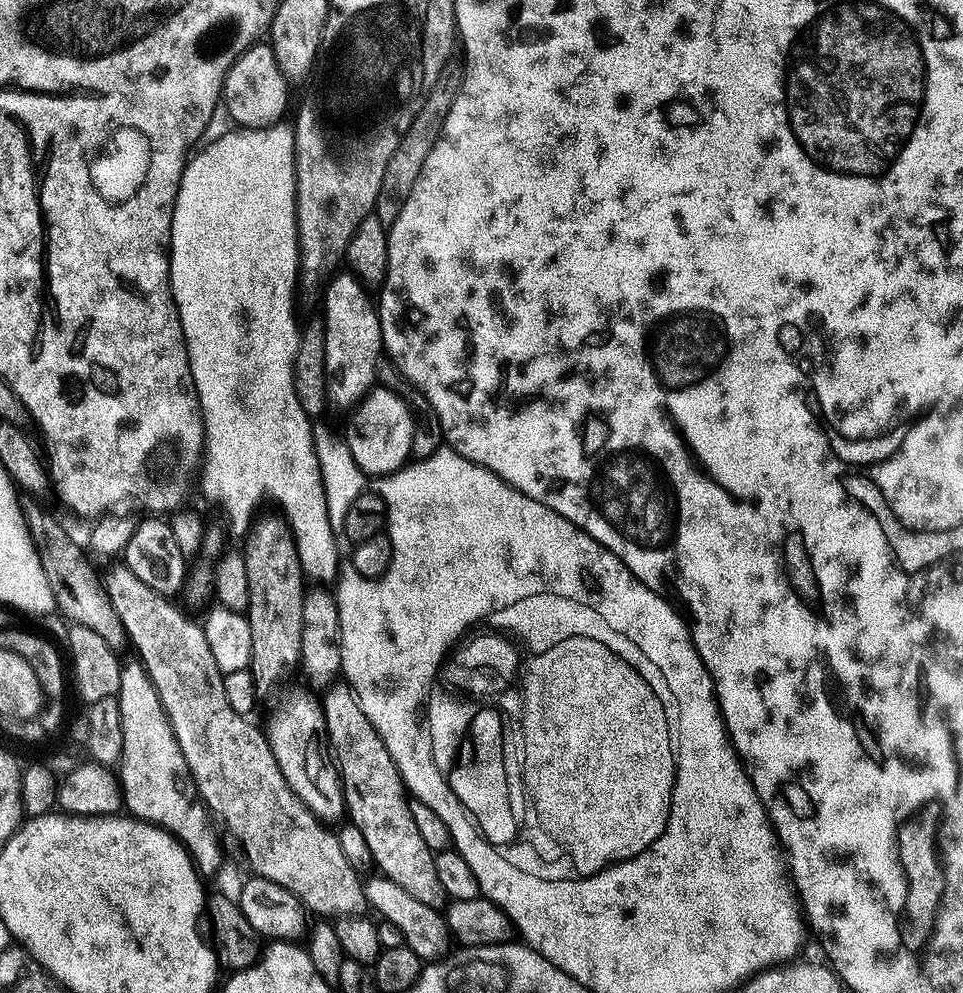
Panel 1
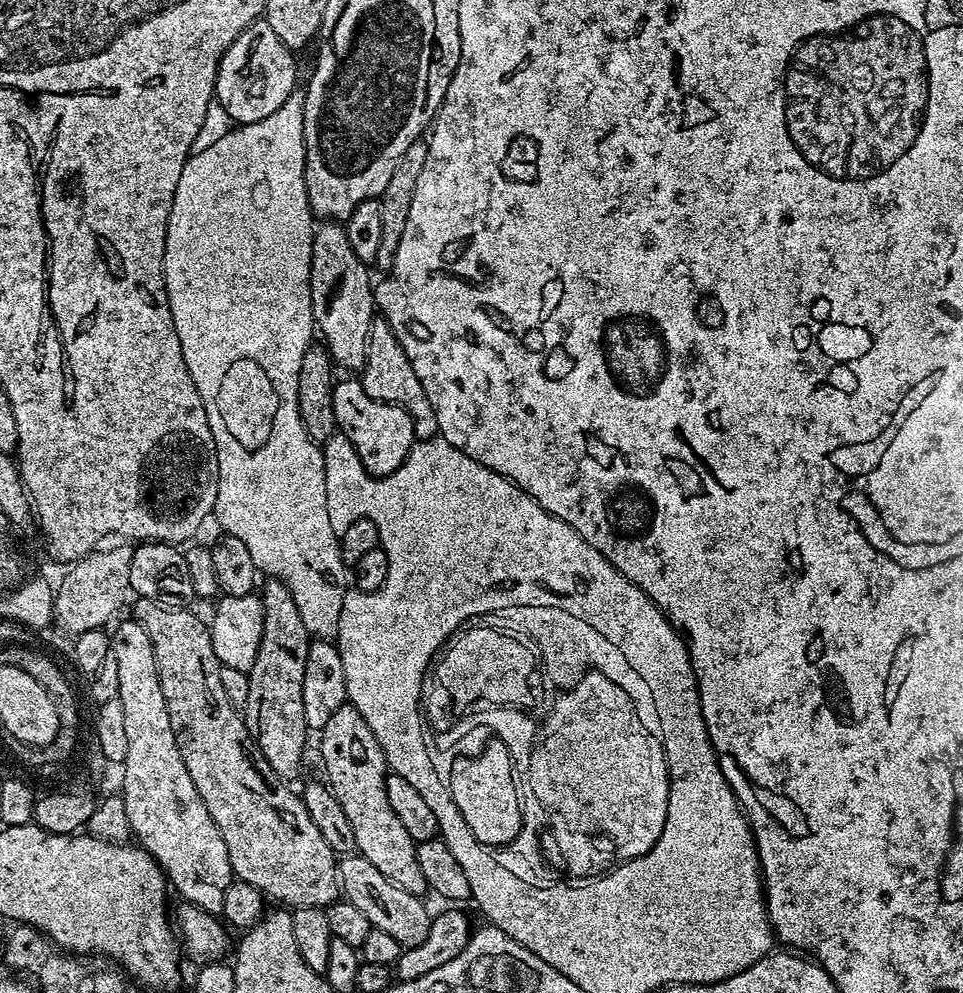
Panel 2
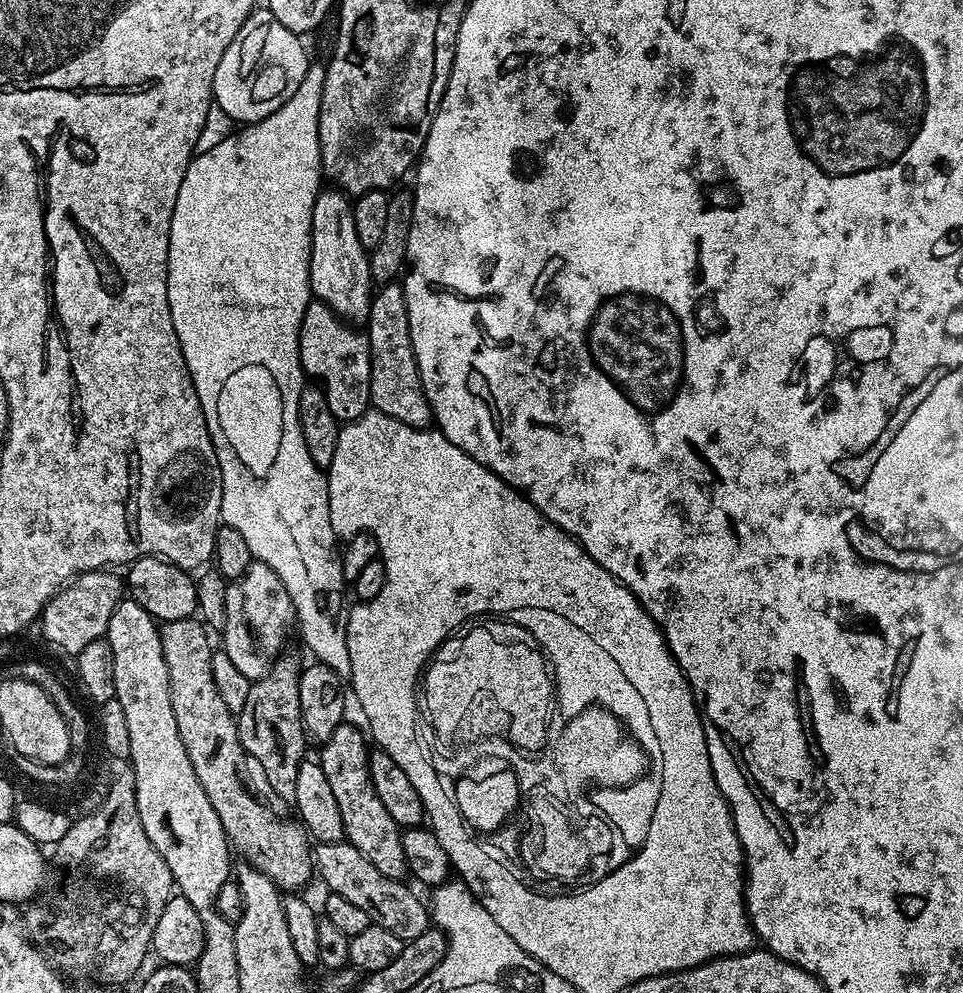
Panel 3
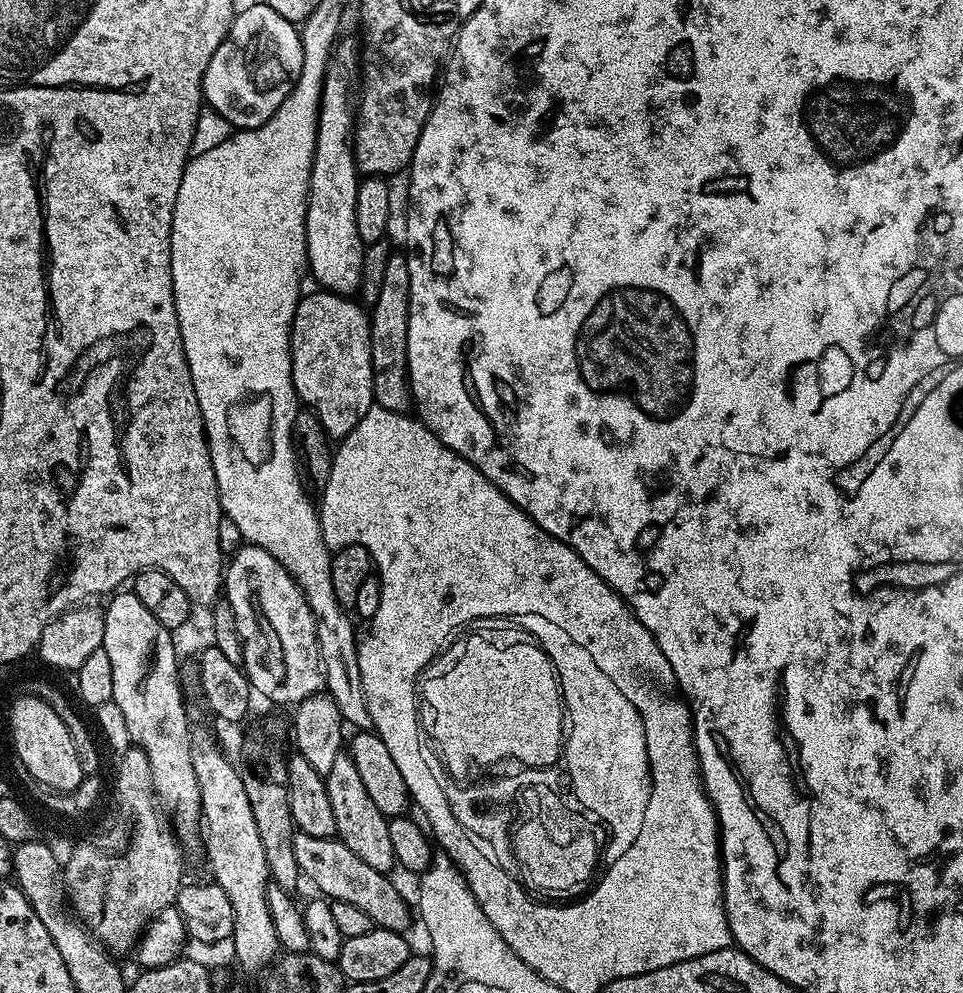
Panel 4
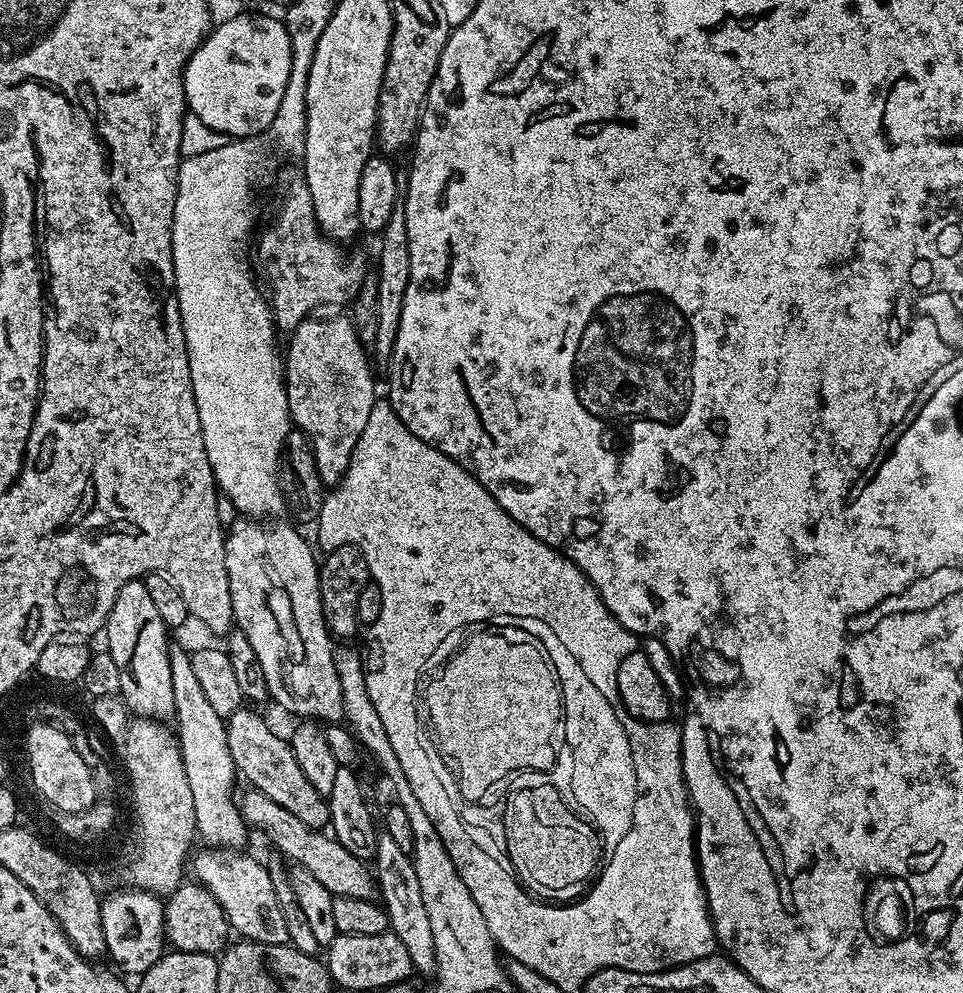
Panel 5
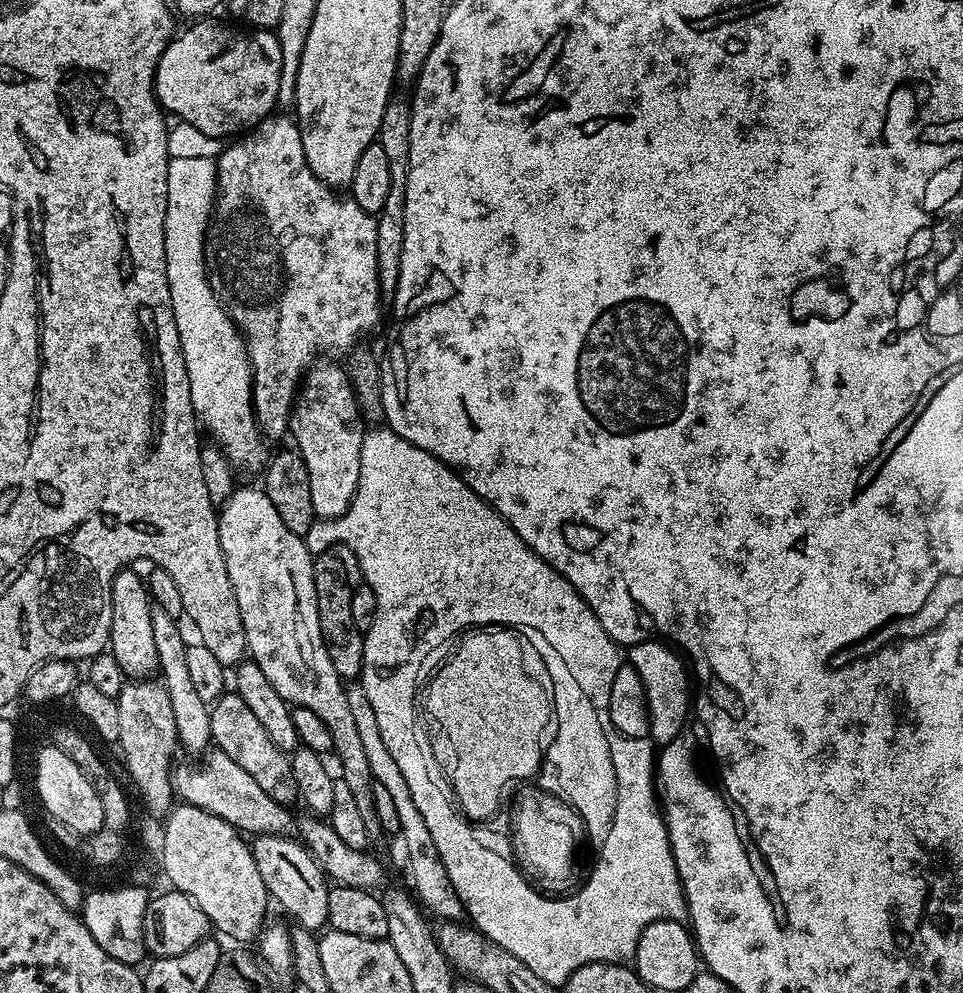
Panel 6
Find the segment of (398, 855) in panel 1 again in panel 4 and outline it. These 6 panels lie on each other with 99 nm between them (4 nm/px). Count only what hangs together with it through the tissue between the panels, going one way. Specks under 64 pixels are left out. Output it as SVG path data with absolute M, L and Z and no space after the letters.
M341 754L334 758L334 766L331 767L330 774L324 777L324 785L326 794L330 794L330 806L334 809L336 836L339 840L350 848L351 853L358 855L374 870L391 873L391 868L395 869L397 863L394 858L394 846L390 842L389 817L384 816L382 810L378 810L378 806L374 806L351 756Z

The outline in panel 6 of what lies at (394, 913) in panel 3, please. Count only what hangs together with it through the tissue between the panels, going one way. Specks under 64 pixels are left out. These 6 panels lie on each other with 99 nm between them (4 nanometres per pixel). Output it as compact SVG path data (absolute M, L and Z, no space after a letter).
M212 750L201 760L204 760L201 764L177 763L173 767L172 786L183 803L198 806L250 836L283 836L295 831L296 822L294 816L292 820L291 811L285 805L274 802L274 798L238 762L234 762L234 758L225 752Z

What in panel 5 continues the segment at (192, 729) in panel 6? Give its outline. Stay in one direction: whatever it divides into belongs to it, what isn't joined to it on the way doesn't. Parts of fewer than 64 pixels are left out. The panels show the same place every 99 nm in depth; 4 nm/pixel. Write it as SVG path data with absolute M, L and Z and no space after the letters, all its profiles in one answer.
M175 642L169 643L170 654L170 683L174 685L174 735L180 745L182 766L186 770L186 782L190 782L190 794L194 797L194 818L199 839L210 848L223 848L225 850L243 849L243 844L248 840L250 828L245 823L237 797L232 797L236 788L238 773L234 758L230 758L230 744L226 742L226 720L210 707L206 693L194 674L194 666L189 653Z

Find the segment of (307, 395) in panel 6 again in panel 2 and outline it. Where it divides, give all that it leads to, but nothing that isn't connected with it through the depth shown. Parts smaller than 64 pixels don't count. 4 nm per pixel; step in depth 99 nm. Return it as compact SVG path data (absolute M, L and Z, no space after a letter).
M359 379L333 385L334 414L339 431L347 437L371 477L392 476L404 464L416 442L414 420L405 409L368 397Z

